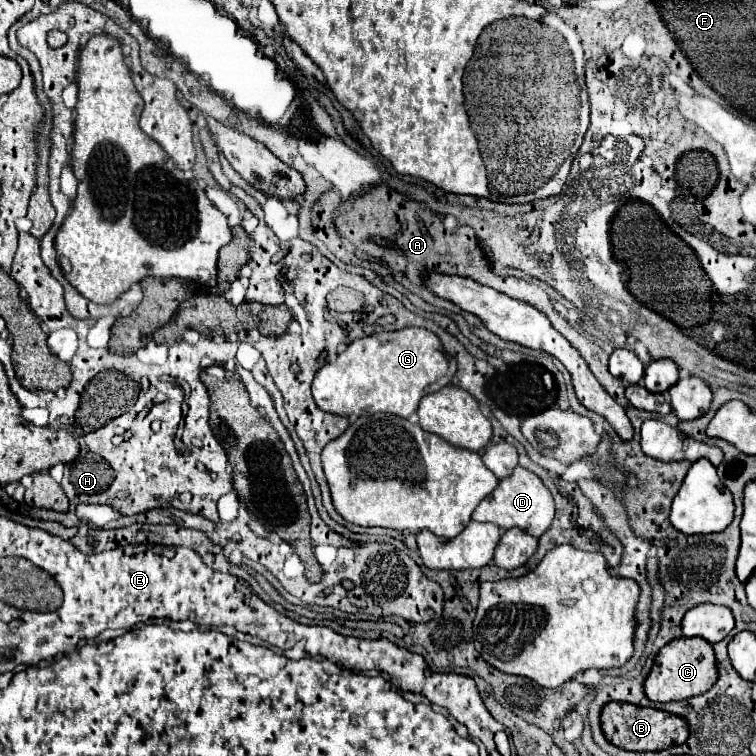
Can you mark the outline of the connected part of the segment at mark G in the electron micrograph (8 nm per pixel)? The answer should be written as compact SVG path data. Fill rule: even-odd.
M402 328L396 332L378 332L354 340L338 354L334 362L322 366L312 384L312 396L318 408L340 416L362 416L386 412L410 418L420 400L450 384L458 362L444 352L440 338L426 328Z

